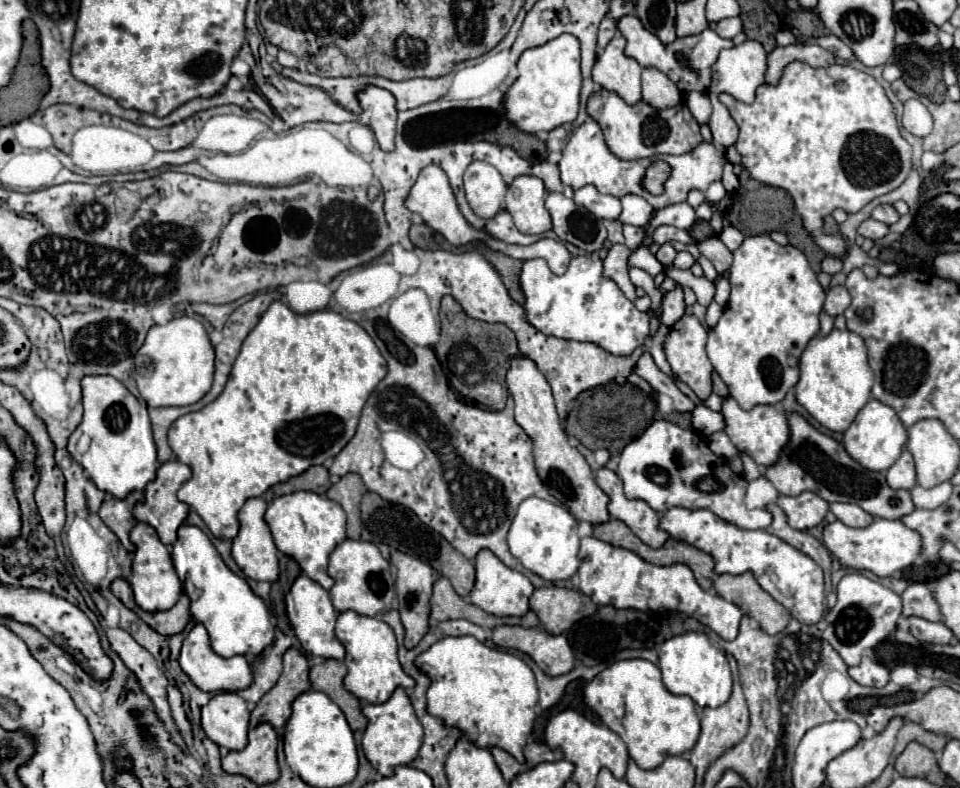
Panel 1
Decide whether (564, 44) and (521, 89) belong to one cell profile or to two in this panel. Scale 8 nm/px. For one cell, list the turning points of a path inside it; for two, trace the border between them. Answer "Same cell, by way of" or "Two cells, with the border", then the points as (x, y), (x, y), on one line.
Same cell, by way of (547, 62), (542, 78)

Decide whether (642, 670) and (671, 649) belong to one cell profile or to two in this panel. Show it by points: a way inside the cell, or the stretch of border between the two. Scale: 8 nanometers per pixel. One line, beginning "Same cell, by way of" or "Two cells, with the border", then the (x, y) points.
Two cells, with the border (657, 665), (661, 670), (662, 680), (665, 684), (665, 687), (675, 695), (688, 695), (696, 703), (697, 709), (699, 709)

